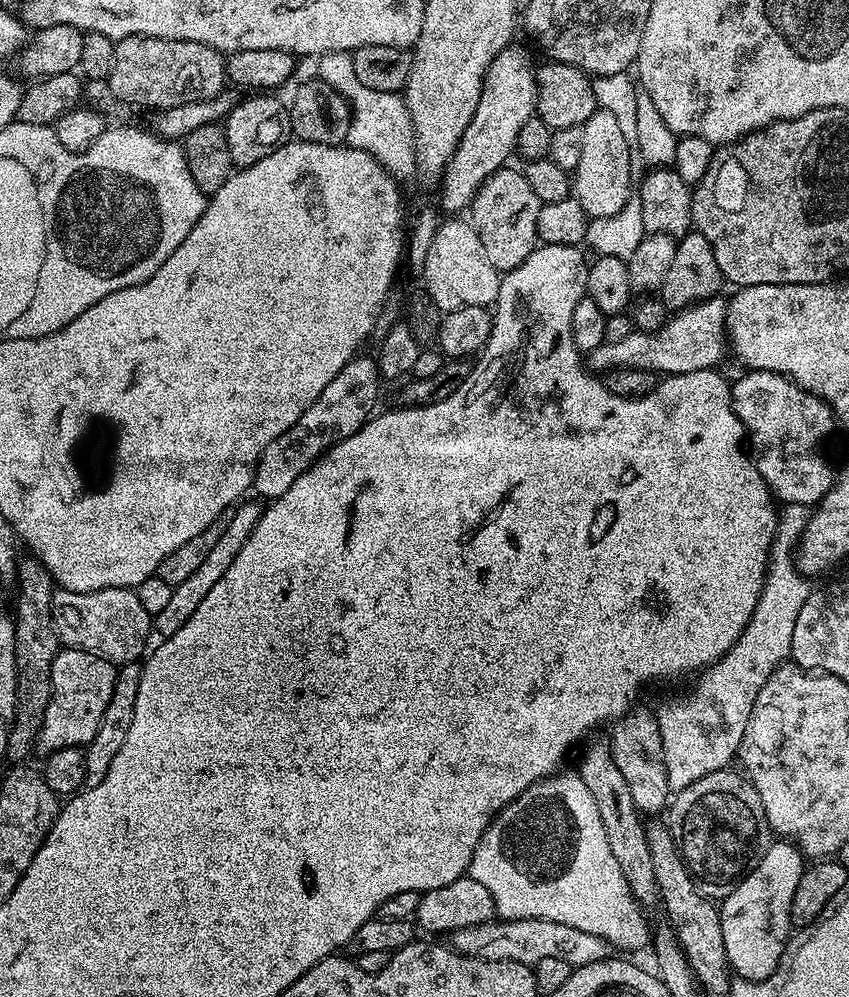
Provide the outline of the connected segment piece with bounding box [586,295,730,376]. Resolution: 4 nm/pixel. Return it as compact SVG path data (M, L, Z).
M723 295L712 296L700 304L692 304L688 308L679 309L675 314L669 315L662 327L655 330L633 330L626 334L619 342L604 342L586 354L586 364L593 373L607 374L615 368L641 368L647 372L677 376L694 370L715 369L716 363L729 351L728 342L728 306Z

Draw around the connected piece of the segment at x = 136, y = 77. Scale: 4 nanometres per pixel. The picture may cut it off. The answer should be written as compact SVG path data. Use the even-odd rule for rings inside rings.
M128 36L115 41L113 48L116 49L108 68L108 88L124 104L159 110L212 100L225 91L225 57L205 44L153 36Z

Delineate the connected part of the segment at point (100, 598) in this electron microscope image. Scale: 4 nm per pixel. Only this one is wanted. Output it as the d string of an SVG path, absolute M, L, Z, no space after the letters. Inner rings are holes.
M57 587L52 594L52 621L61 645L86 650L98 658L109 660L113 666L131 664L145 655L149 647L148 632L150 636L154 624L153 617L148 615L142 602L138 602L131 588L71 592Z

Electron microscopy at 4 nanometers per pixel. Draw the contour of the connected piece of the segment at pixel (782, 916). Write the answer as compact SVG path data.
M777 839L766 854L740 879L719 905L722 942L726 942L726 958L731 971L742 980L765 980L774 974L788 945L792 919L790 906L794 890L806 867L806 857L795 844Z

